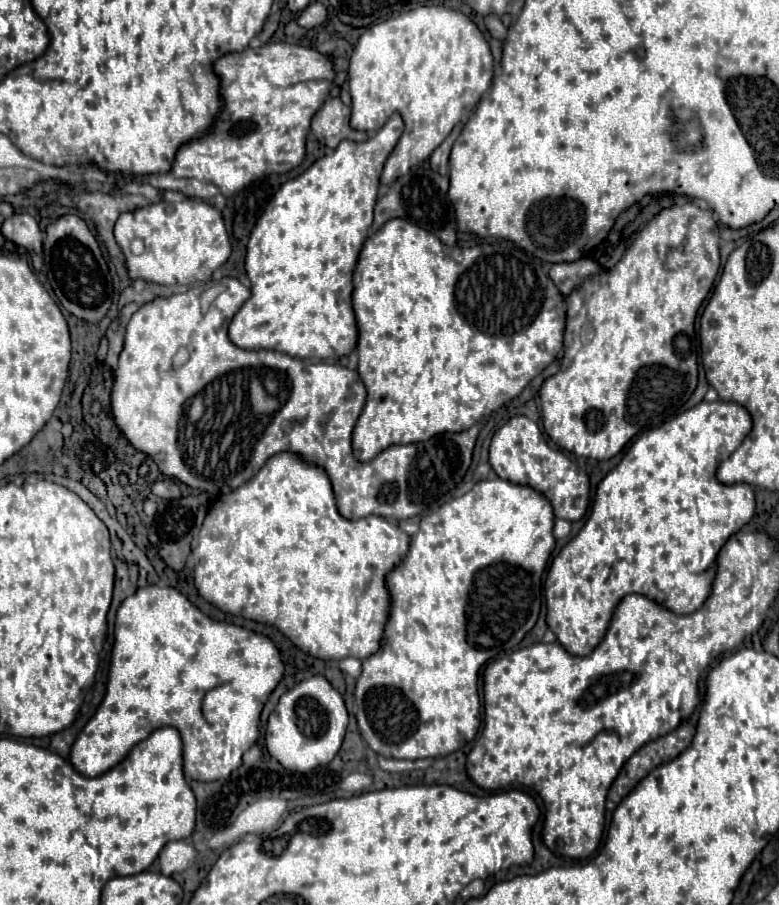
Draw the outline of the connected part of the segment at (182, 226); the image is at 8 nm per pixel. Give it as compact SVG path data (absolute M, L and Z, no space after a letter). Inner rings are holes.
M204 200L158 202L136 212L126 212L118 218L114 236L118 246L126 254L130 278L142 278L168 286L192 286L196 282L210 280L212 272L228 260L232 250L222 212ZM134 238L142 238L146 244L140 256L134 256L130 250L130 242Z

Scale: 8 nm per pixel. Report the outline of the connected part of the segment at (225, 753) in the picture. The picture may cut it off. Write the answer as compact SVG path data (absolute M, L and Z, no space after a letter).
M144 586L128 596L116 612L114 650L106 696L70 750L70 764L82 776L100 776L116 766L152 728L172 726L184 742L184 776L212 782L228 778L242 764L242 754L258 740L258 716L284 674L278 648L270 638L252 630L208 618L174 588Z

